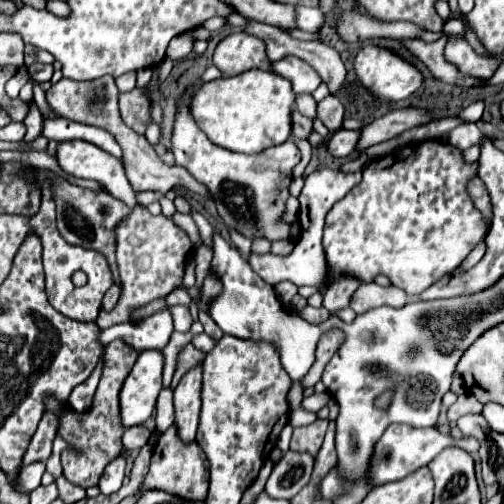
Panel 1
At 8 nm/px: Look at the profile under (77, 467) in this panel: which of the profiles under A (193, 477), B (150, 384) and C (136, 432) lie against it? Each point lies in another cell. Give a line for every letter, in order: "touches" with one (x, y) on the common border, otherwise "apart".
A: apart
B: touches (119, 392)
C: touches (122, 441)

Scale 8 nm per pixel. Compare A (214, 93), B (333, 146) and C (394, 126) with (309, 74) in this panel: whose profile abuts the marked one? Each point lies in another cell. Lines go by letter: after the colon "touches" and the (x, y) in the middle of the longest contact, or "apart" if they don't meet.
A: touches (287, 79)
B: apart
C: apart

